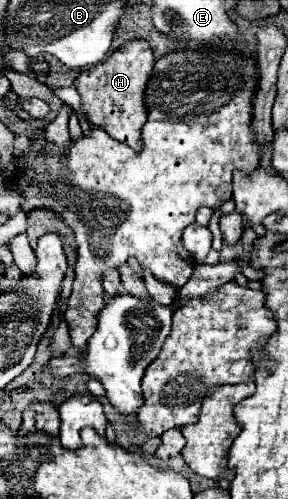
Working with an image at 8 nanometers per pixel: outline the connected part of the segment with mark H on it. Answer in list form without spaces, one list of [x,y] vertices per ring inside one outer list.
[[[131,40],[123,48],[115,50],[103,62],[83,70],[75,78],[75,88],[81,94],[83,110],[89,122],[107,128],[107,132],[125,142],[131,148],[141,148],[141,124],[147,120],[147,110],[143,104],[143,92],[147,88],[147,80],[151,76],[151,68],[155,64],[153,50],[147,40]]]

